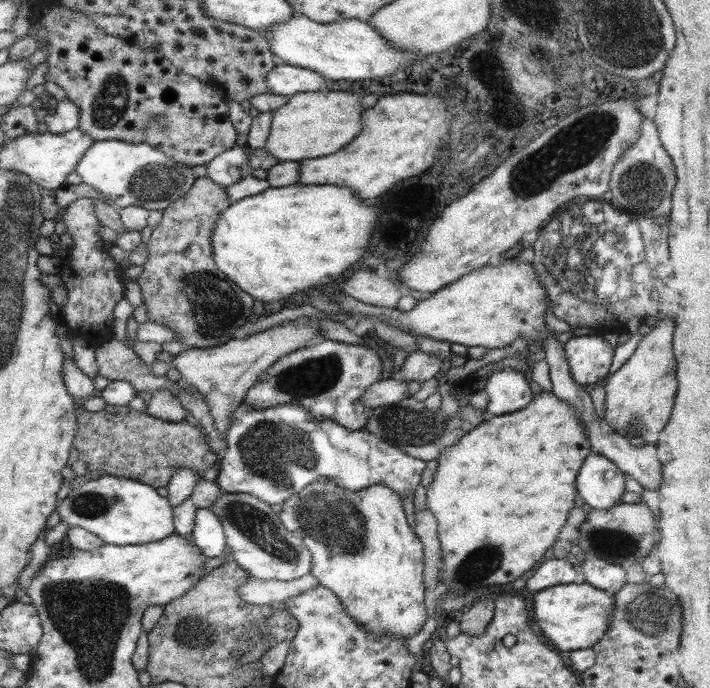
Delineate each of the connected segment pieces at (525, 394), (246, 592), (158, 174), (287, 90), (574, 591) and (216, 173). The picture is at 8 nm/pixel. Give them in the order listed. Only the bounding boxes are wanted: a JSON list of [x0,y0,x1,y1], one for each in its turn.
[[482,368,534,417],[237,573,317,605],[75,140,195,211],[265,63,325,98],[533,582,613,652],[205,147,252,187]]

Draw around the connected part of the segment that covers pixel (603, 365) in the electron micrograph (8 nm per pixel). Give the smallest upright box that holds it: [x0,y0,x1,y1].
[564,335,613,386]

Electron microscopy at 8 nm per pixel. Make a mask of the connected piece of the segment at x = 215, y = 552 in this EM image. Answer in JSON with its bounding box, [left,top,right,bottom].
[188,508,226,558]

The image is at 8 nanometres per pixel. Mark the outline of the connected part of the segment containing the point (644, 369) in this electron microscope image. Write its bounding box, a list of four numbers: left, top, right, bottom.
[603,318,677,445]

